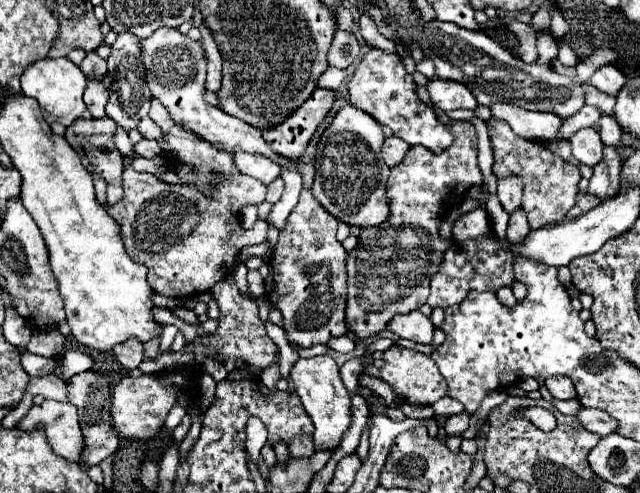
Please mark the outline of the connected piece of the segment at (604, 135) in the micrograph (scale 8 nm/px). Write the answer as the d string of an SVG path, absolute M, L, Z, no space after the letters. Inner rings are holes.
M601 113L599 117L599 125L601 125L601 139L605 145L619 145L623 151L623 143L621 143L621 127L617 125L617 121L605 113Z

